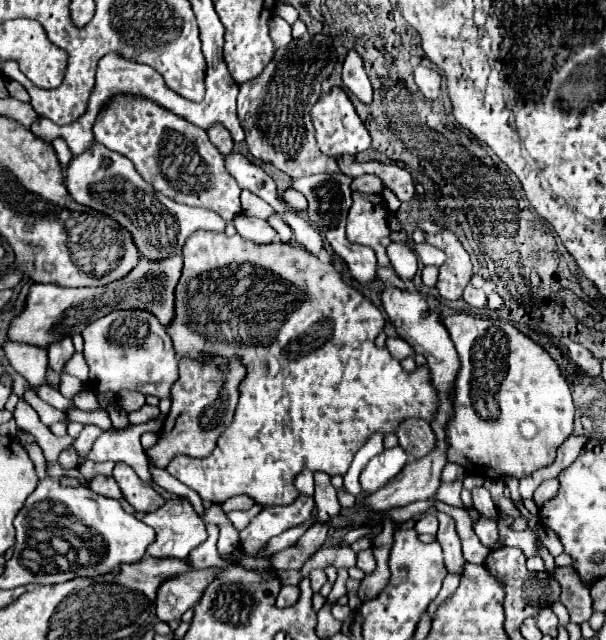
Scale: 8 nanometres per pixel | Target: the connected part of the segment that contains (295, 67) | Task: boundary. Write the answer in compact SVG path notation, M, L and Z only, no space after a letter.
M316 34L306 42L300 38L292 40L284 48L278 48L260 78L240 84L238 118L242 130L246 132L248 150L256 160L274 164L290 178L340 172L336 158L322 156L318 150L310 120L310 110L320 96L320 84L330 76L334 64L336 52L332 40L324 34Z

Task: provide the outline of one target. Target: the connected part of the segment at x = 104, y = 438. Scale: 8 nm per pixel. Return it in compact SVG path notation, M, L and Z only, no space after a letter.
M162 418L138 424L138 426L128 426L118 432L104 431L94 442L91 451L84 458L79 457L78 466L84 461L94 462L112 461L122 462L132 466L134 472L144 480L152 482L150 470L148 470L148 460L144 454L144 448L140 446L140 436L144 432L160 432L162 428Z

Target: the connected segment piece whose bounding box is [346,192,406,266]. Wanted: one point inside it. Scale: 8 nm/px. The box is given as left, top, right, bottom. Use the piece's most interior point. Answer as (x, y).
(367, 224)

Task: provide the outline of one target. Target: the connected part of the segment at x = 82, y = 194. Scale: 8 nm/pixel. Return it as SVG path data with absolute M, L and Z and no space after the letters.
M96 144L92 152L84 152L84 156L78 156L76 160L70 162L66 172L66 182L68 182L70 196L78 204L104 212L112 216L118 224L128 228L144 258L156 260L156 258L180 254L186 238L192 232L196 230L224 232L226 228L226 222L214 212L208 212L206 208L176 204L174 200L156 192L154 186L148 184L132 168L132 162L124 160L124 156L120 154L108 152L108 148L104 148L102 144Z

